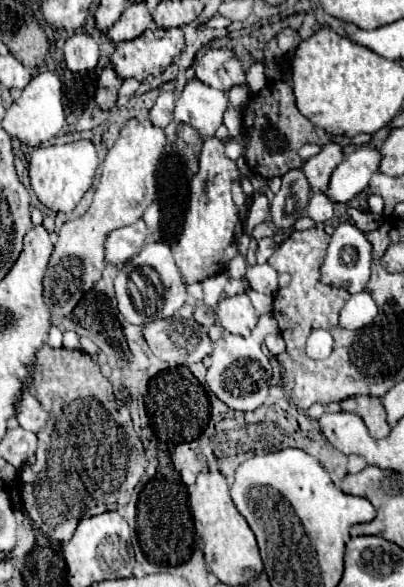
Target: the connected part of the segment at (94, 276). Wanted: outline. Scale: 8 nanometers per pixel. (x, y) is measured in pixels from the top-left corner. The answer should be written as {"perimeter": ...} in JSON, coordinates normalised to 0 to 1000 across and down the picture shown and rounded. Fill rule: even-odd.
{"perimeter":[[[334,199],[314,203],[314,210],[304,213],[295,237],[270,254],[255,274],[250,305],[235,322],[235,336],[220,359],[205,370],[161,380],[141,400],[136,428],[126,434],[106,479],[111,509],[136,540],[176,537],[200,506],[250,475],[250,465],[260,458],[255,421],[265,400],[285,390],[344,376],[354,370],[354,359],[384,342],[384,288],[408,250],[413,233],[399,216],[349,210]]]}

